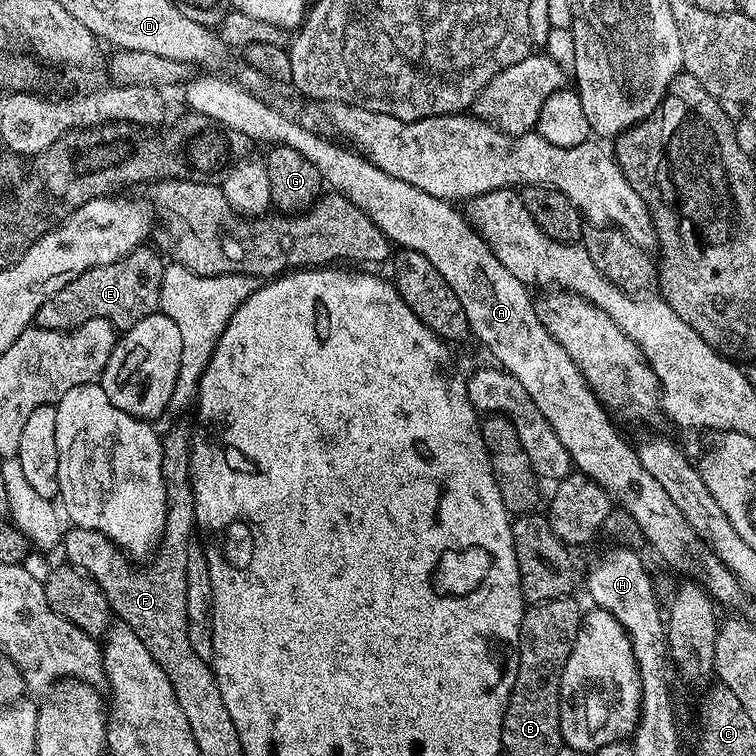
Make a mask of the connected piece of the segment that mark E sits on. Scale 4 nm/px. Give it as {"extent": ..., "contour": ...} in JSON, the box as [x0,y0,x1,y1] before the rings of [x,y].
{"extent":[34,246,166,332],"contour":[[[141,246],[120,260],[86,270],[86,274],[78,274],[74,282],[62,286],[58,294],[51,296],[40,307],[34,321],[35,327],[70,332],[90,322],[90,318],[106,318],[117,330],[133,328],[142,322],[142,318],[154,314],[160,306],[166,260],[157,252],[151,252],[148,246]]]}

